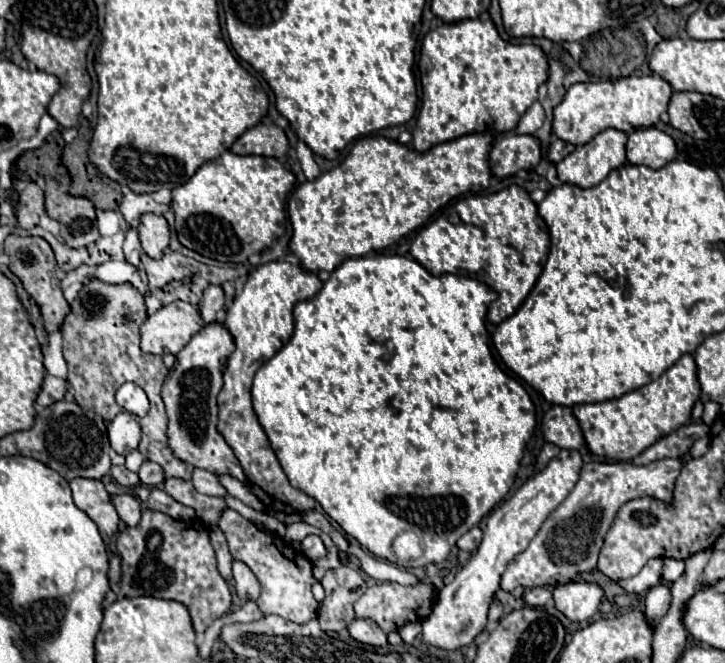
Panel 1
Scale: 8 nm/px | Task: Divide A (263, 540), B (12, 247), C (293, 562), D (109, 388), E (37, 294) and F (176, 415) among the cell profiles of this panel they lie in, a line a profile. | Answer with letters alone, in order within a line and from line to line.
A C
B E
D
F

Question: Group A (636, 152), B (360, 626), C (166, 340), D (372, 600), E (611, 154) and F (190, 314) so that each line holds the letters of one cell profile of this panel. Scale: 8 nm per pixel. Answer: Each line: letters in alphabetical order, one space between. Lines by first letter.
A
B
C F
D
E

